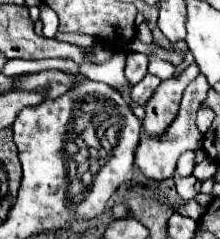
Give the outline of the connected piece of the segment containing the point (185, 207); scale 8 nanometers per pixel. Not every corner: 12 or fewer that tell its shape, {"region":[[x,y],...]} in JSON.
{"region":[[194,198],[185,201],[175,211],[198,220],[199,204]]}

